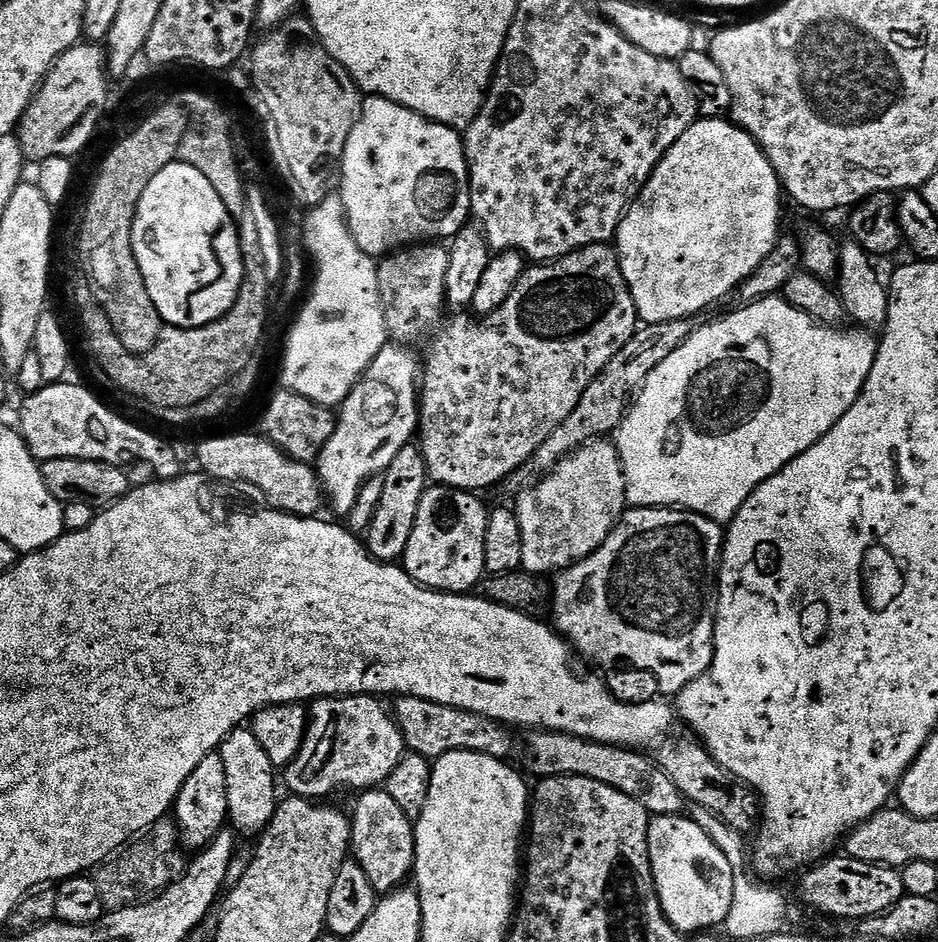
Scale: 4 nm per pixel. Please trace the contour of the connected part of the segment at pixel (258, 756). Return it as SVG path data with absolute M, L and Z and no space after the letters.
M248 726L233 730L220 744L218 751L222 758L222 766L226 766L227 823L240 834L243 832L263 833L276 813L278 770L270 762L266 750L262 750L258 738L254 738L252 729Z

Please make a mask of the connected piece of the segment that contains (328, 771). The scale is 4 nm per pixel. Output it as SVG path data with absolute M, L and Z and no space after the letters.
M325 696L322 700L311 701L310 711L308 713L308 729L304 735L302 746L298 750L298 754L289 762L288 767L283 769L282 784L289 789L287 790L293 796L301 798L328 798L335 788L356 788L355 790L372 790L377 786L383 785L388 775L394 770L394 766L398 766L398 762L406 755L404 747L404 736L400 733L400 727L396 725L395 719L387 707L383 708L381 701L375 696Z

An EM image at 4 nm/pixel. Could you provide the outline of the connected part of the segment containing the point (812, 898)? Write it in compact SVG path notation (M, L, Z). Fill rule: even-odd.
M847 854L839 855L821 860L799 877L800 900L806 907L824 916L859 922L889 912L905 896L901 869L887 868L885 864L867 864Z

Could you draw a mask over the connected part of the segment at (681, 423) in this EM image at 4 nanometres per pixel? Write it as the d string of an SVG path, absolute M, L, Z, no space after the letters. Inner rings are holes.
M779 295L767 296L764 300L753 300L745 303L744 308L716 320L713 324L701 323L696 331L658 366L644 380L644 385L634 397L634 403L629 407L623 422L614 433L614 443L620 455L620 465L626 478L626 498L634 508L678 508L686 512L696 512L708 520L718 522L721 526L731 524L738 510L754 494L754 490L766 478L778 474L790 461L798 458L814 442L818 442L829 430L854 406L860 393L864 391L864 383L876 361L878 340L871 331L859 326L853 327L853 332L840 332L839 327L819 323L802 310L790 306Z

